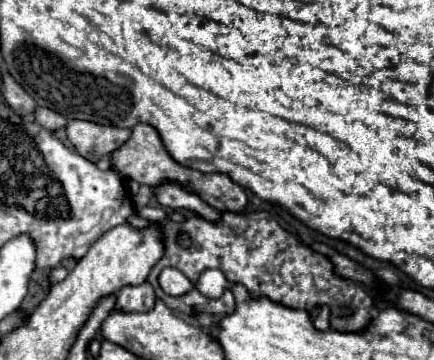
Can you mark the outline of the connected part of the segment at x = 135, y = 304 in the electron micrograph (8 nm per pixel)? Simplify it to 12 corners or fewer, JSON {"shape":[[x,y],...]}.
{"shape":[[147,281],[123,287],[115,311],[147,311],[155,305],[155,291]]}

